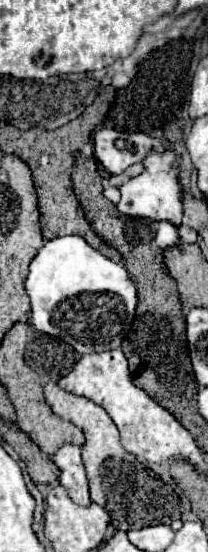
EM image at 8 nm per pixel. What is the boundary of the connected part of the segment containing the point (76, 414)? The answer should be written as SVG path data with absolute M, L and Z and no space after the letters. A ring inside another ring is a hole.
M48 383L44 387L44 399L58 417L64 417L76 427L82 427L86 435L86 445L82 445L82 459L88 473L90 497L108 511L116 529L130 531L148 525L170 525L174 519L182 517L182 495L168 473L168 463L154 465L130 455L120 445L120 435L114 421L94 401L62 391L56 383Z

